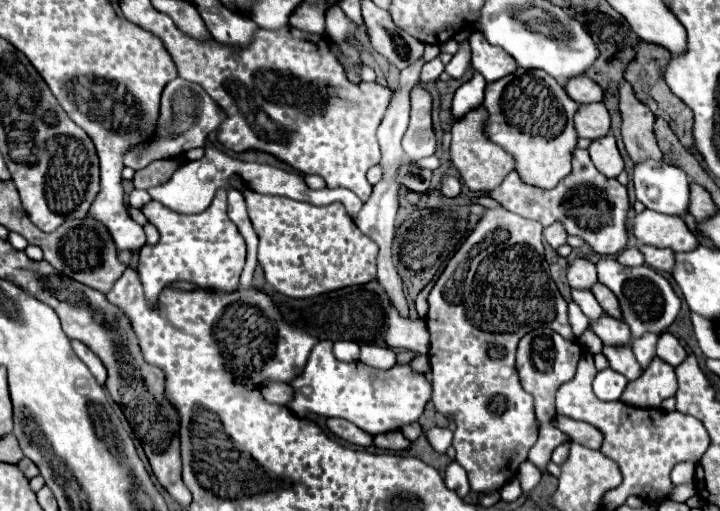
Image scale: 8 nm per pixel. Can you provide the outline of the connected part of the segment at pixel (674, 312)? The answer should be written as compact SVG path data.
M606 258L598 262L598 282L616 294L622 308L622 322L630 326L632 338L642 338L646 332L664 334L680 312L680 298L674 294L670 282L650 266L624 268L620 262Z

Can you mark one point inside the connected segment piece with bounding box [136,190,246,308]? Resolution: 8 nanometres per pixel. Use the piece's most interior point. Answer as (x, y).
(206, 249)

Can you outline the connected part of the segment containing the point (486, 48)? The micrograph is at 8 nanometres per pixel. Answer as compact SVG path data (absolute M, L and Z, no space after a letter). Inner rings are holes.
M472 32L470 48L472 48L472 68L478 74L482 74L488 84L516 72L518 68L512 56L508 56L502 48L484 42L484 36L480 36L480 32Z

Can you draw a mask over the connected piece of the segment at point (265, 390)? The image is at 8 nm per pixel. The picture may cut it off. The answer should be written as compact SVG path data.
M268 382L260 388L260 394L264 394L262 398L270 404L288 404L294 396L292 392L292 386L290 384L284 384L284 382Z

